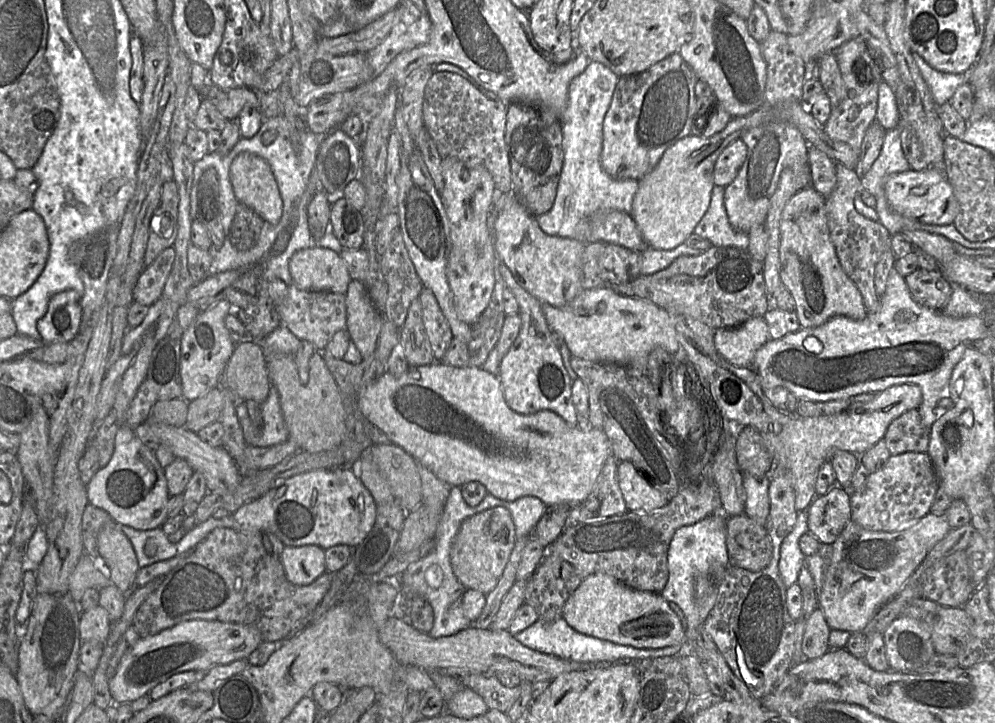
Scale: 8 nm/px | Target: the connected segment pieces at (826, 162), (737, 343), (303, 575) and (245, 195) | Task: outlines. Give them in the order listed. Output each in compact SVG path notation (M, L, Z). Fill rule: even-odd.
M808 145L808 159L811 169L811 185L824 197L835 188L836 162L813 145Z
M763 317L748 319L732 328L714 332L714 345L719 354L738 367L752 367L757 350L770 339Z
M318 545L284 546L281 562L289 582L309 585L326 573L325 550Z
M242 152L230 165L229 178L239 203L254 210L264 221L273 225L279 223L283 213L283 200L266 160Z

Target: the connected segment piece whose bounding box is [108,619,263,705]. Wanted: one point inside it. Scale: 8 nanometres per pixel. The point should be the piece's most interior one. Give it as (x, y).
(196, 645)

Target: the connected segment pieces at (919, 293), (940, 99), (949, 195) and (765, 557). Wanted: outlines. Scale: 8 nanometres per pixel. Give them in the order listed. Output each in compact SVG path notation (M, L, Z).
M919 267L908 274L905 281L915 302L933 310L941 310L952 292L952 284L940 270L927 271Z
M913 52L913 58L937 106L951 102L956 89L969 82L970 70L960 74L945 73L931 67L918 53Z
M933 166L921 171L908 170L892 174L887 177L884 190L887 201L895 212L925 224L950 225L958 212L958 202L950 182L942 170Z
M742 513L737 516L726 517L725 529L729 565L751 572L758 572L769 564L773 547L765 524L759 524Z

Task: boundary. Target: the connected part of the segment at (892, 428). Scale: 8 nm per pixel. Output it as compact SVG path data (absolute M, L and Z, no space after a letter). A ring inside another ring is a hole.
M918 408L905 412L888 427L884 436L891 455L928 451L930 429L922 421Z

